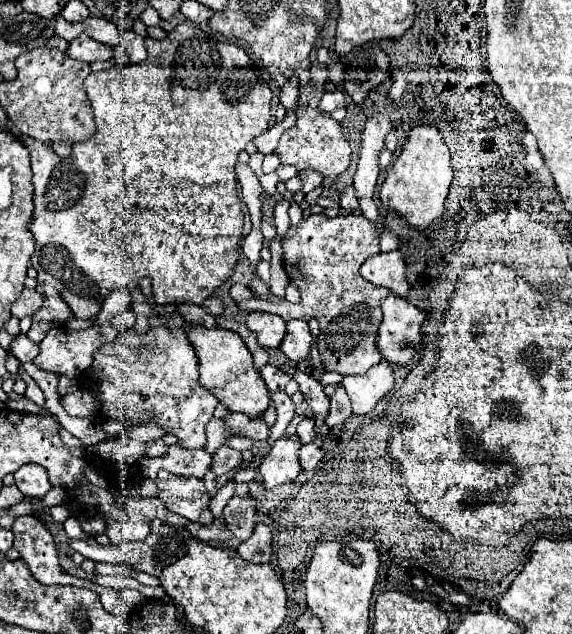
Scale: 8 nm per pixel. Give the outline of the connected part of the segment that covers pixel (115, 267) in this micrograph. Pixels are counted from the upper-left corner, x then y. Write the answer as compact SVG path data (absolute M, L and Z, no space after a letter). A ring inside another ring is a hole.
M180 23L162 41L146 37L146 49L148 49L148 57L142 63L126 65L126 67L120 67L120 69L110 67L106 71L96 71L86 79L84 89L88 93L88 99L90 99L90 105L92 105L92 111L94 111L96 133L88 141L74 145L72 155L68 159L60 159L52 151L52 147L46 147L46 143L38 143L30 137L20 135L20 139L24 139L28 149L30 149L32 173L34 173L32 183L34 183L36 213L34 213L34 221L30 225L30 231L36 237L36 251L32 255L32 267L38 271L38 281L42 281L44 285L56 287L62 295L62 297L58 293L44 295L44 305L38 313L32 315L32 327L26 333L26 337L32 343L40 343L52 327L64 325L72 317L94 319L98 315L98 311L102 309L104 299L112 291L124 289L124 287L128 287L130 281L140 281L142 277L150 277L156 303L160 303L160 305L168 305L168 303L174 303L174 305L176 303L202 305L204 299L208 299L224 281L230 279L232 269L234 269L234 265L240 257L240 239L242 239L242 231L244 231L242 229L244 213L242 213L242 203L240 203L238 191L236 191L234 165L236 165L238 153L244 151L246 143L268 129L268 123L270 123L270 117L272 117L272 111L270 111L272 91L270 91L268 83L262 79L258 63L252 61L242 47L238 47L236 43L222 43L220 39L210 37L208 33L204 33L202 29L198 29L194 25Z

